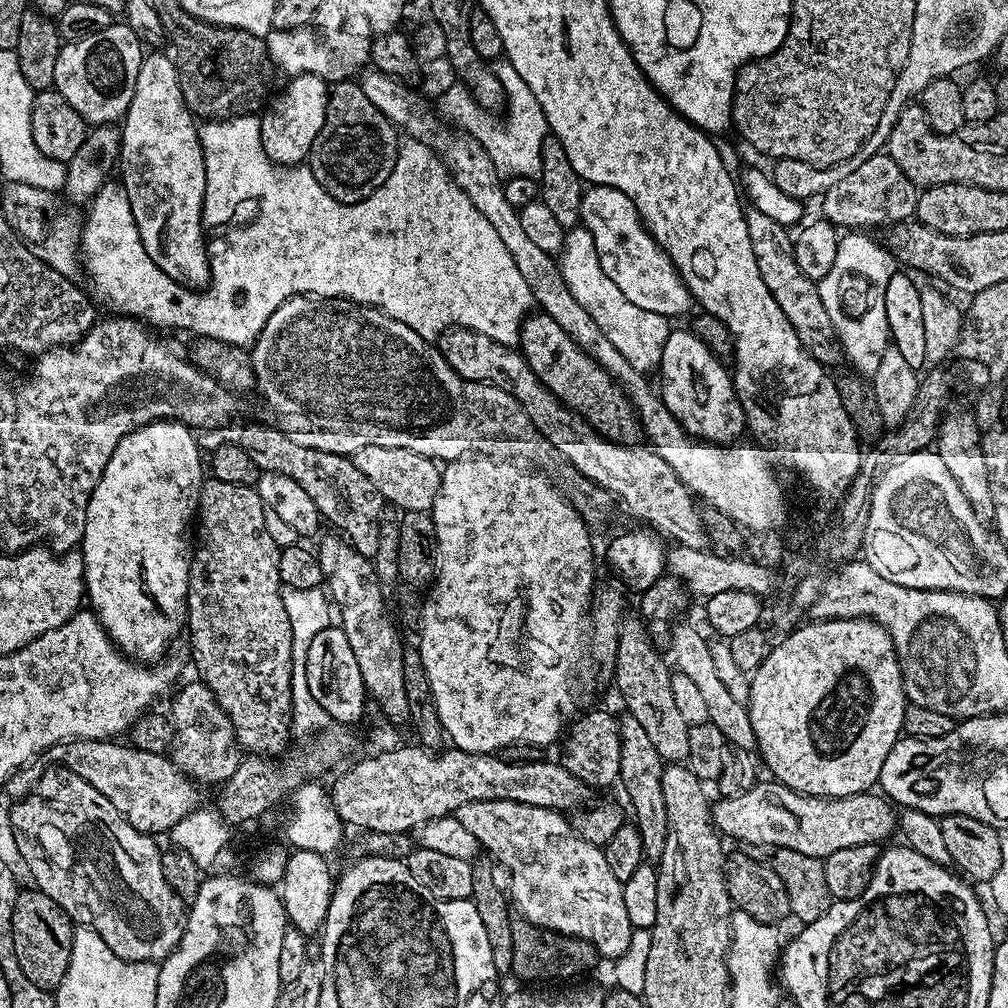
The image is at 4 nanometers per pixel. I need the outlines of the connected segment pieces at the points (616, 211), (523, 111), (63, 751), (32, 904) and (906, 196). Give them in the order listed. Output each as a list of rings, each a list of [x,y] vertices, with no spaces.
[[[601,184],[585,187],[580,203],[580,224],[594,240],[602,270],[622,290],[627,301],[641,310],[667,318],[680,316],[688,307],[693,307],[694,297],[684,285],[683,278],[676,271],[670,257],[648,233],[634,202],[630,202],[622,190]]]
[[[500,62],[494,68],[498,82],[504,87],[504,98],[506,101],[506,113],[504,124],[508,129],[496,121],[493,113],[485,110],[480,101],[472,95],[471,91],[463,83],[456,82],[453,88],[444,92],[440,100],[439,111],[453,120],[457,129],[467,132],[469,135],[480,141],[486,154],[493,160],[501,177],[509,176],[530,176],[539,177],[542,170],[542,142],[544,137],[549,135],[546,114],[542,114],[542,106],[538,106],[538,98],[530,91],[530,86],[522,82],[522,77],[514,66],[507,62]]]
[[[115,739],[69,740],[48,749],[46,756],[56,763],[53,765],[63,766],[68,772],[78,774],[78,778],[90,782],[98,794],[106,794],[130,826],[149,834],[171,833],[175,824],[197,808],[197,785],[167,755],[116,743],[120,742]]]
[[[39,890],[31,891],[21,891],[16,897],[12,919],[14,950],[18,953],[22,974],[26,974],[34,986],[55,990],[66,978],[66,970],[70,966],[74,921],[64,913],[62,906],[58,906],[58,902],[54,902],[54,898]]]
[[[886,152],[878,153],[861,164],[854,172],[821,195],[821,215],[837,228],[854,230],[866,226],[883,226],[913,219],[917,208],[919,189],[906,178],[898,164]]]

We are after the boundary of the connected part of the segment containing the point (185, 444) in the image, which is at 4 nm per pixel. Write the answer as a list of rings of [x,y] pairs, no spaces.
[[[156,420],[153,424],[142,426],[134,430],[126,438],[120,440],[120,444],[114,450],[102,478],[92,495],[92,501],[86,514],[86,530],[84,531],[84,543],[82,555],[84,558],[84,587],[86,600],[91,611],[96,613],[102,625],[108,631],[108,638],[120,649],[123,655],[137,662],[156,662],[164,652],[168,639],[176,632],[176,627],[183,625],[188,611],[188,566],[190,563],[190,544],[188,548],[188,523],[193,523],[198,512],[200,502],[200,485],[206,476],[206,464],[200,461],[202,451],[197,444],[197,437],[193,429],[179,424],[176,420]]]

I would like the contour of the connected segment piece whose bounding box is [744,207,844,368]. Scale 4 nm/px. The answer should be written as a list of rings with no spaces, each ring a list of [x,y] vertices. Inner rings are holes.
[[[753,207],[745,211],[744,221],[750,230],[750,246],[754,246],[758,274],[762,274],[766,290],[770,290],[774,302],[778,302],[778,310],[786,314],[786,322],[794,326],[798,342],[825,368],[831,368],[840,360],[842,362],[843,348],[836,337],[834,322],[830,322],[830,314],[826,314],[826,306],[822,306],[817,281],[806,278],[806,274],[802,274],[802,269],[798,266],[798,258],[794,258],[793,233],[785,225],[766,218],[762,210]]]

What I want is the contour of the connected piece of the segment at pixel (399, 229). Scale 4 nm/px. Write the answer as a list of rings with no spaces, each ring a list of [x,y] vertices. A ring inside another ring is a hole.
[[[249,114],[247,116],[231,116],[229,120],[210,120],[201,123],[198,128],[200,145],[204,151],[204,165],[206,166],[206,194],[204,195],[204,234],[208,245],[208,265],[212,279],[208,281],[203,290],[185,288],[184,285],[174,282],[157,266],[146,254],[142,246],[142,238],[138,234],[138,226],[134,222],[134,210],[130,210],[130,198],[126,198],[126,190],[123,183],[105,183],[103,189],[92,197],[86,208],[86,219],[83,221],[83,232],[79,245],[79,251],[83,256],[83,271],[88,271],[88,280],[92,283],[91,291],[101,296],[106,303],[114,308],[121,308],[121,313],[132,318],[141,318],[149,325],[157,324],[160,328],[177,328],[180,332],[193,332],[192,336],[218,339],[223,345],[251,346],[256,343],[262,326],[292,296],[307,296],[309,294],[317,298],[335,298],[338,300],[350,300],[353,304],[367,304],[370,308],[378,308],[390,318],[398,322],[406,322],[410,330],[414,330],[424,340],[435,341],[437,337],[448,331],[453,326],[469,328],[478,334],[486,334],[499,344],[516,346],[520,343],[520,327],[524,324],[524,317],[533,311],[534,301],[530,287],[526,286],[521,271],[514,264],[506,247],[502,244],[498,233],[487,221],[486,217],[478,212],[470,198],[466,196],[455,181],[450,172],[445,168],[440,156],[424,143],[423,140],[408,138],[401,143],[394,170],[390,170],[390,178],[382,186],[378,186],[357,204],[343,204],[334,197],[314,178],[314,174],[307,166],[285,166],[275,164],[274,161],[262,150],[262,134],[260,133],[260,116]]]

